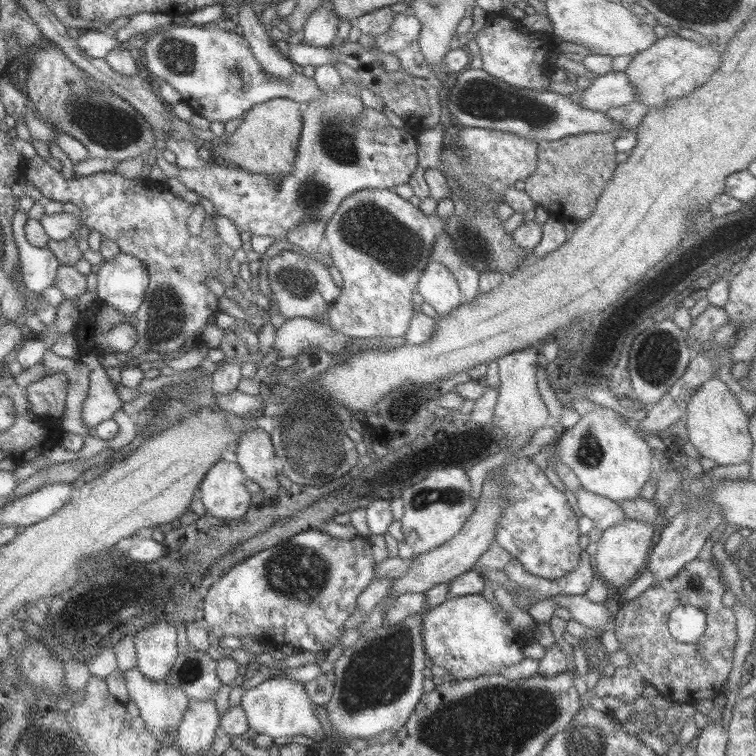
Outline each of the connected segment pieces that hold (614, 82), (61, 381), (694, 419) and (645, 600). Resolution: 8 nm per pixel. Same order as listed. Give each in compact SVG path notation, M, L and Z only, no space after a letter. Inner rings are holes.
M611 72L593 77L589 86L581 90L579 105L585 109L605 113L609 109L623 106L633 101L633 85L627 75Z
M52 371L25 387L25 400L33 417L59 419L64 410L66 388L66 376Z
M716 376L703 382L686 403L683 419L687 431L687 442L702 458L718 466L737 465L746 462L751 449L747 433L747 416L741 411L738 399Z
M693 559L688 562L677 574L658 583L651 585L645 592L639 594L637 599L625 601L618 606L615 616L611 622L611 630L618 642L618 648L625 650L629 656L629 664L624 667L615 667L611 678L602 677L597 680L592 689L595 696L613 696L624 703L632 703L635 698L642 694L645 686L651 686L657 690L660 697L664 697L673 702L685 702L682 698L689 700L715 698L723 685L725 685L730 670L732 669L732 656L735 644L737 644L737 634L735 630L735 616L731 608L722 604L722 594L727 589L722 578L719 576L719 569L715 568L709 560ZM679 605L696 606L704 614L704 631L695 642L677 642L673 640L667 630L667 617L669 612Z

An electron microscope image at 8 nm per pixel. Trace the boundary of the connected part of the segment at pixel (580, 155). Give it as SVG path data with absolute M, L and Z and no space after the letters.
M585 133L557 140L541 140L537 143L536 166L525 178L524 194L547 209L549 217L561 224L566 221L581 222L591 214L605 183L613 175L615 149L613 141L617 134Z

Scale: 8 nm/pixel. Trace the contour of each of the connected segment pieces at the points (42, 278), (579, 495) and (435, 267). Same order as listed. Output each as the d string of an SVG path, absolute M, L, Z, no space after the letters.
M18 209L11 219L13 240L19 256L19 278L26 291L41 294L45 288L53 286L59 264L47 246L37 248L26 241L23 227L27 219L27 214Z
M575 489L572 492L579 514L593 521L598 530L606 530L624 520L623 512L616 502L587 492L585 489Z
M430 260L425 265L417 278L415 290L423 302L435 310L436 316L445 316L461 304L455 277L439 261Z

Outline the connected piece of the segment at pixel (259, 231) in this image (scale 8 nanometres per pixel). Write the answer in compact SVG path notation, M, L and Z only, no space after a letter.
M331 64L314 67L311 76L321 97L302 105L303 123L297 141L295 161L291 165L291 173L285 176L254 175L236 167L210 161L199 169L177 168L177 180L187 190L193 191L201 199L209 200L215 215L223 216L233 222L238 233L249 232L250 236L269 236L275 242L281 242L289 230L307 222L321 220L326 222L340 202L362 189L392 190L397 185L408 182L417 164L415 133L408 134L402 128L392 126L381 129L367 129L357 123L364 106L357 95L349 95L343 87L337 70Z

